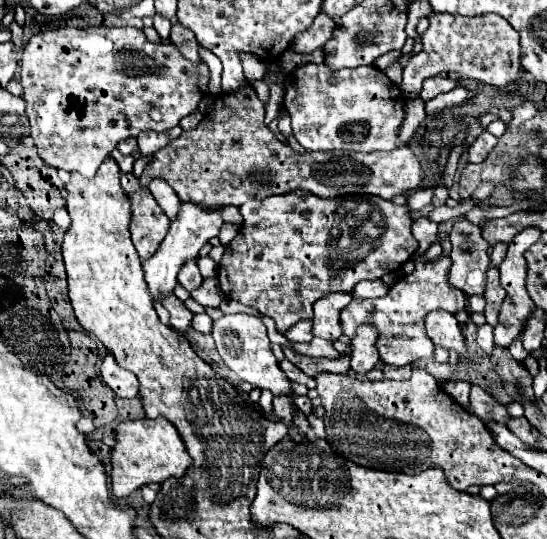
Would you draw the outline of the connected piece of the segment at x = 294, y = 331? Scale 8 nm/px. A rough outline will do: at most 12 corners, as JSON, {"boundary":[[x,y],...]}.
{"boundary":[[311,320],[297,322],[285,332],[289,342],[311,342]]}

